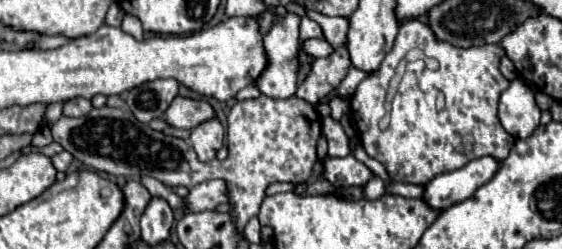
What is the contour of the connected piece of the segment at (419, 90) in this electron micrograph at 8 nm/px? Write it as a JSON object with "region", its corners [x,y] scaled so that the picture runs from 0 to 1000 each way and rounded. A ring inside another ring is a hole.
{"region":[[[744,76],[715,84],[701,197],[687,221],[676,269],[637,341],[623,406],[623,454],[648,606],[687,663],[698,727],[715,735],[762,735],[776,703],[819,679],[833,647],[861,622],[875,622],[886,647],[897,647],[915,582],[915,550],[907,550],[907,534],[900,534],[886,486],[886,390],[904,349],[904,317],[897,317],[886,285],[893,221],[897,205],[886,181],[815,197],[811,181],[779,165],[772,133],[765,133],[765,100]],[[765,237],[776,245],[776,277],[762,269]],[[712,261],[719,269],[719,293],[708,333],[708,373],[698,390],[694,430],[687,438],[690,349]]]}

